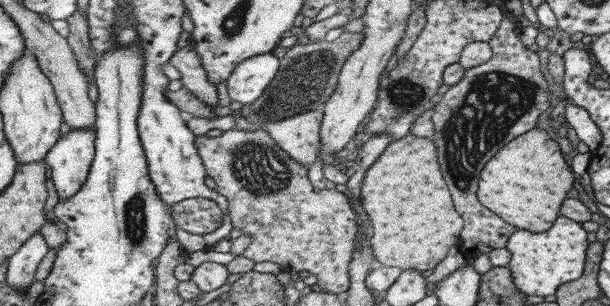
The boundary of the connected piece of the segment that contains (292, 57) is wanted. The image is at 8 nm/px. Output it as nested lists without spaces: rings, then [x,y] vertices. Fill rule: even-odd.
[[[342,31],[332,42],[324,39],[321,42],[290,47],[284,57],[279,59],[280,69],[268,84],[264,95],[250,105],[244,104],[239,113],[250,123],[268,123],[321,109],[337,86],[345,59],[357,49],[362,40],[363,31],[355,33]]]

